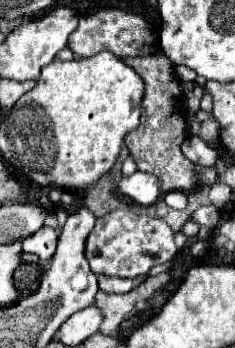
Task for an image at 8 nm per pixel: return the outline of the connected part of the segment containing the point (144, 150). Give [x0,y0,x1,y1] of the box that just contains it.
[124,54,198,192]

